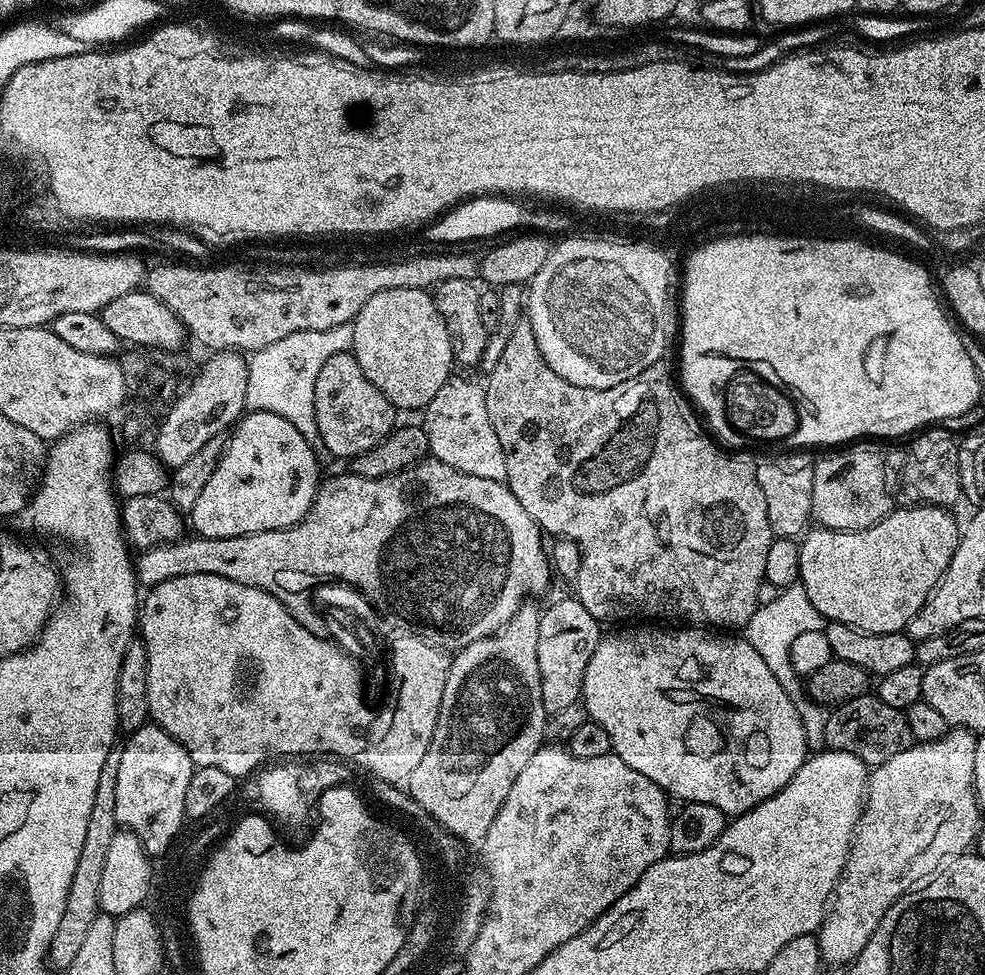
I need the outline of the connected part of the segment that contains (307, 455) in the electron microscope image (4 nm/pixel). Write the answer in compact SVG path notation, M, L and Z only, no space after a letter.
M249 411L231 429L218 466L214 466L214 474L210 474L202 495L198 502L194 502L190 513L191 531L206 538L238 538L246 534L294 526L314 502L316 489L322 483L320 472L322 466L316 460L315 450L311 448L310 442L286 418L274 413Z

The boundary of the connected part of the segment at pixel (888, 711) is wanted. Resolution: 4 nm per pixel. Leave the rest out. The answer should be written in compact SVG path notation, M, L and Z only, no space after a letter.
M874 694L850 698L828 712L824 744L833 752L854 754L854 758L858 758L866 766L886 762L894 758L894 754L902 754L902 750L911 748L913 743L910 726L903 711L894 706L886 706L886 702L882 702L882 698Z

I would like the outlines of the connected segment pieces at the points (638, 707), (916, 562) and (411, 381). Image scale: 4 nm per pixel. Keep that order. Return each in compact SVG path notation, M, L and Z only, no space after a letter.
M636 626L633 632L616 632L613 636L601 635L594 654L590 654L590 666L586 666L584 675L584 690L582 703L588 711L588 718L594 720L598 726L610 734L612 751L631 766L638 770L638 774L646 774L650 782L654 782L669 797L678 797L694 804L709 804L718 806L729 818L749 812L754 806L766 802L782 786L786 786L798 774L810 755L808 739L802 726L802 718L796 709L797 701L774 678L770 666L762 662L762 654L750 646L750 642L740 634L721 634L716 630L709 630L704 626Z
M916 504L915 506L904 506L908 508L897 507L886 518L882 518L874 526L870 526L866 530L858 530L857 532L839 532L838 530L830 530L819 526L812 526L805 531L800 545L800 578L799 587L806 590L806 598L810 598L810 602L814 602L814 610L818 610L818 614L822 614L825 621L833 624L848 624L851 628L857 628L860 632L869 632L870 634L890 634L891 632L902 632L907 629L909 622L914 618L914 614L918 614L918 610L922 610L922 606L927 602L929 596L932 595L936 585L940 583L944 572L950 566L950 558L954 558L954 550L960 541L961 525L956 525L956 520L951 516L949 509L944 506L934 504Z
M395 288L382 290L370 298L358 310L356 319L352 321L353 344L350 349L355 356L358 366L362 366L362 374L386 394L386 398L397 410L404 408L417 408L423 410L431 402L442 384L454 372L452 358L452 343L448 333L448 324L444 316L438 314L438 306L431 291L423 288Z

